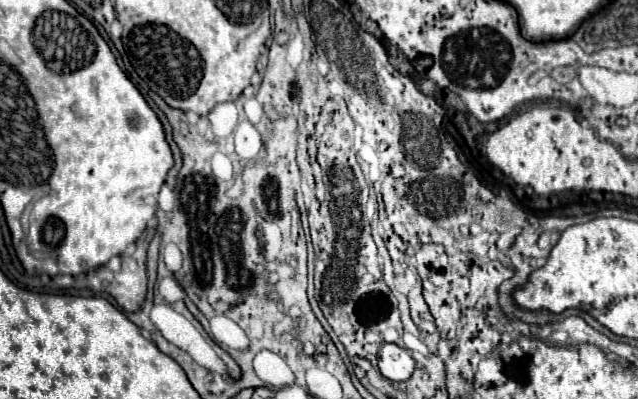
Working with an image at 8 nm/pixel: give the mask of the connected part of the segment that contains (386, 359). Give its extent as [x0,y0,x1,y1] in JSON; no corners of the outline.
[379,343,415,381]

